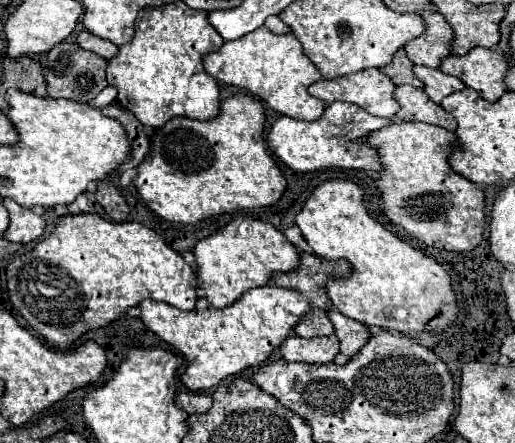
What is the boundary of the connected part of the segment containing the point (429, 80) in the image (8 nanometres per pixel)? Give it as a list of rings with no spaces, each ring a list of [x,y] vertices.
[[[413,67],[413,73],[417,79],[421,79],[425,83],[425,91],[429,95],[429,99],[433,103],[441,103],[443,97],[461,91],[465,87],[465,83],[453,75],[445,75],[439,69],[427,69],[427,67]]]

